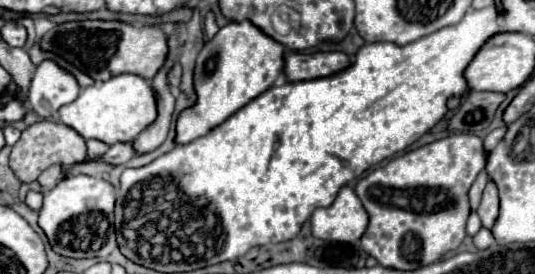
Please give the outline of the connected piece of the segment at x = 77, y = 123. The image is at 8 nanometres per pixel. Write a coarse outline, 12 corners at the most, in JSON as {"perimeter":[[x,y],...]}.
{"perimeter":[[123,73],[59,109],[83,139],[131,143],[157,119],[147,79]]}

